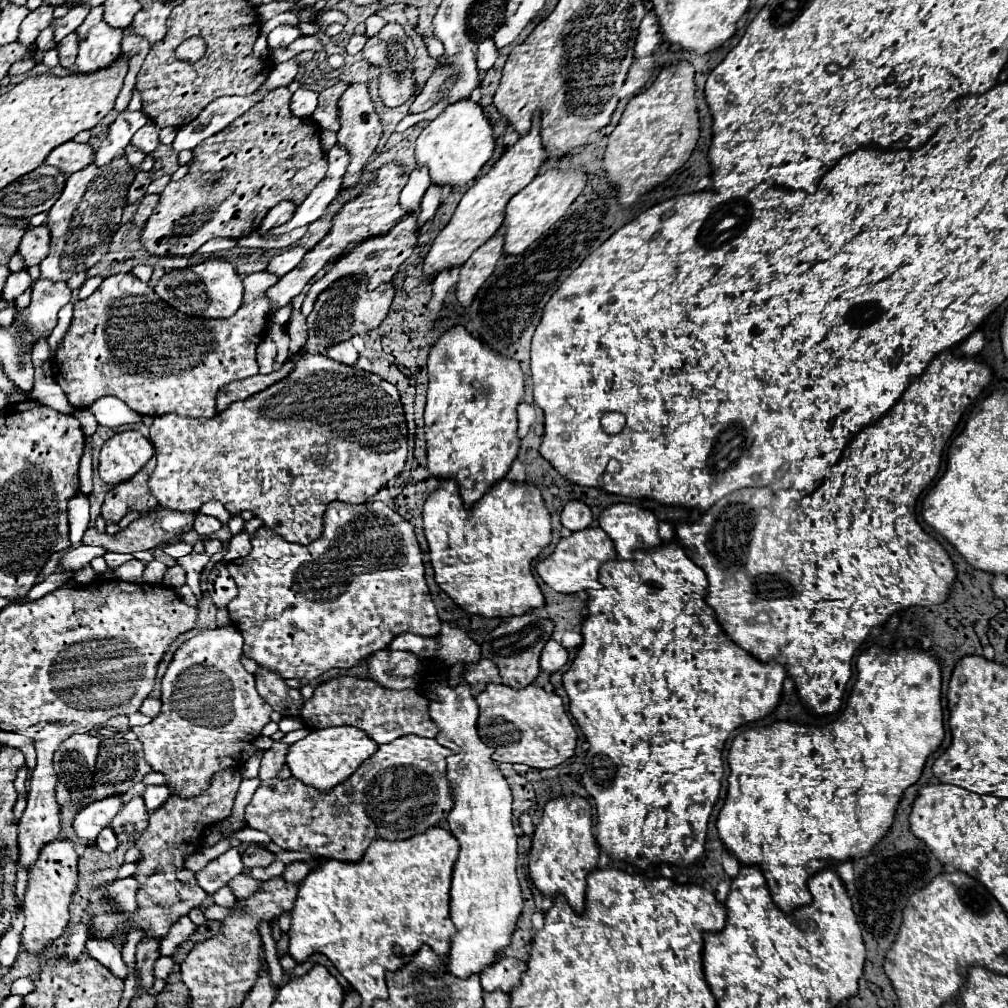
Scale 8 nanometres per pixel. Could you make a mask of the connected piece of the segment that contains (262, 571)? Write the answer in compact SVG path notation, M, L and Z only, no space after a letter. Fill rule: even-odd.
M331 502L331 506L327 508L327 514L325 514L323 536L317 538L315 542L311 542L311 546L289 544L287 540L283 540L279 534L275 534L273 530L269 530L265 526L261 526L251 536L251 542L253 542L253 550L245 558L237 558L237 560L227 562L227 570L231 572L231 576L233 576L233 580L237 582L237 588L239 588L239 596L229 602L227 610L229 610L231 620L235 620L235 626L243 634L243 640L245 640L243 652L245 652L245 656L253 658L259 666L269 668L269 670L259 668L255 672L255 684L257 684L259 696L267 704L271 704L271 708L277 710L281 716L299 716L299 708L303 706L301 692L289 688L283 678L313 680L313 678L321 676L323 672L327 672L331 668L353 668L353 666L357 666L361 660L369 658L371 654L375 654L379 650L385 650L391 644L391 640L399 634L413 632L413 634L419 634L419 636L437 636L441 632L441 622L439 622L439 616L437 616L437 608L431 600L431 594L429 594L429 588L427 588L427 582L425 582L425 566L423 566L421 548L419 548L419 542L417 542L417 536L415 536L415 528L383 502L367 502L367 504L355 504L355 506L347 506L343 502Z

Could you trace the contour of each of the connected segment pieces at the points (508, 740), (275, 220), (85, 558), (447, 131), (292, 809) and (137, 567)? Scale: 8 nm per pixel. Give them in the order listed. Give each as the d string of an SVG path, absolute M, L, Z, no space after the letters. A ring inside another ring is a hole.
M495 684L487 686L487 690L477 696L477 704L481 710L477 730L485 744L493 744L495 752L491 758L495 762L521 762L543 770L555 768L573 756L577 732L565 714L563 700L555 692L545 692L537 684L531 684L523 690L511 690L509 686ZM501 736L505 738L501 740Z
M283 200L283 202L279 202L275 208L271 208L269 210L269 214L263 218L263 222L261 222L261 226L259 226L259 234L265 234L265 232L269 232L271 228L275 228L275 226L281 226L281 224L285 224L293 214L295 214L295 204L291 204L291 202L287 202L287 200Z
M81 544L81 546L71 548L71 550L65 554L65 558L61 560L61 568L69 570L69 574L71 574L71 578L69 578L67 584L75 584L73 574L75 574L79 568L87 566L93 558L105 556L105 554L107 554L107 548L103 548L103 546L85 546L85 544Z
M469 100L449 104L417 138L417 166L427 166L433 184L439 186L465 186L471 182L481 166L493 154L493 128L483 116L483 108Z
M401 736L391 744L381 744L377 752L363 762L363 766L347 780L343 786L337 786L331 794L319 794L319 790L311 790L311 786L303 786L297 778L277 780L271 778L261 782L255 790L253 800L245 810L247 826L267 832L271 840L283 850L307 852L315 858L341 860L341 862L361 862L365 850L371 840L407 840L415 834L423 834L425 830L437 826L447 818L453 804L451 784L447 780L447 756L449 748L437 744L433 738L423 736Z
M136 559L130 560L115 569L115 577L130 583L142 583L145 565Z

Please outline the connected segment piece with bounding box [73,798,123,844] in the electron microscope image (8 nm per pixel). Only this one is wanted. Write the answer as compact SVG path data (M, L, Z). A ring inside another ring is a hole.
M105 798L105 800L99 800L99 802L89 804L83 810L79 810L75 816L75 822L73 822L73 830L75 830L77 838L85 840L87 844L95 844L99 832L111 824L113 816L121 808L123 808L121 798Z

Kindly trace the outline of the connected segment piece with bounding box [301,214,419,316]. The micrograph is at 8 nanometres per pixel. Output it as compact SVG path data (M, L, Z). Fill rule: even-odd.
M409 214L407 218L403 218L403 222L399 222L399 224L395 226L395 230L387 232L383 238L371 238L371 242L363 242L363 246L357 246L357 250L351 250L351 254L339 258L339 262L333 262L333 264L329 266L329 272L327 272L321 280L313 282L313 286L311 286L311 290L309 290L307 298L305 298L305 302L303 302L303 306L301 306L301 312L303 312L305 316L309 316L309 312L313 310L313 302L317 300L317 296L319 296L331 282L335 282L335 280L339 280L339 278L343 278L343 276L347 276L347 274L365 272L365 274L369 276L369 290L375 288L375 286L379 286L381 282L391 282L393 276L397 274L399 266L411 256L413 248L417 246L417 230L419 230L419 228L417 228L417 216L415 216L415 214Z

